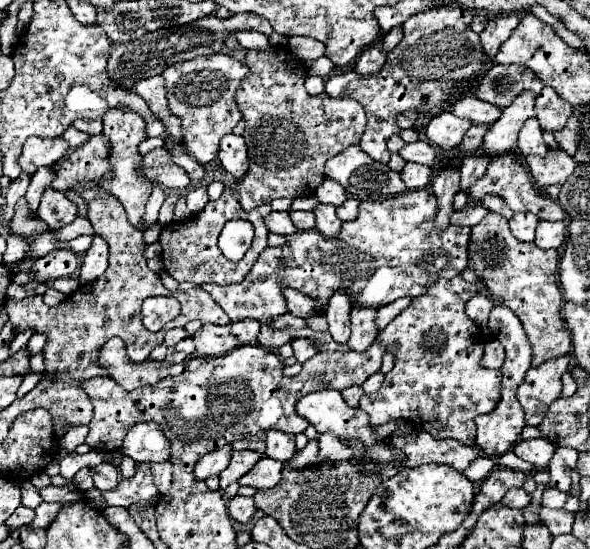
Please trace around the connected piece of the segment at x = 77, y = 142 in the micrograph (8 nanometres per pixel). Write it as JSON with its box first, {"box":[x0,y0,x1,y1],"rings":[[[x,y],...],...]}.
{"box":[61,127,89,149],"rings":[[[69,127],[61,137],[69,143],[71,149],[77,149],[77,147],[81,147],[81,145],[89,139],[89,133],[81,133],[81,131],[77,131],[75,127]]]}

